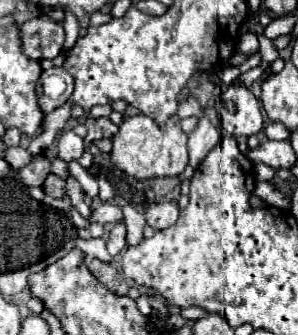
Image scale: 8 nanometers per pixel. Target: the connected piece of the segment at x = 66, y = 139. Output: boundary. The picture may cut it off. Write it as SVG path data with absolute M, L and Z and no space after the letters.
M73 130L61 132L57 146L59 146L59 158L65 160L65 162L79 160L81 154L83 154L83 140Z

